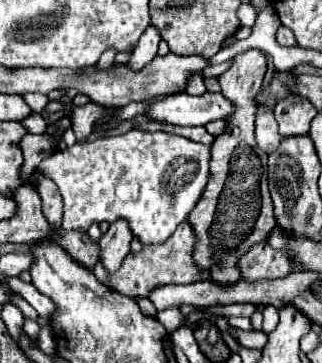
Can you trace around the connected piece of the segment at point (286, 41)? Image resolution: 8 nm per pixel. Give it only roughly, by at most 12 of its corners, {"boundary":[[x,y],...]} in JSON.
{"boundary":[[283,25],[276,40],[284,47],[297,46],[293,32]]}

